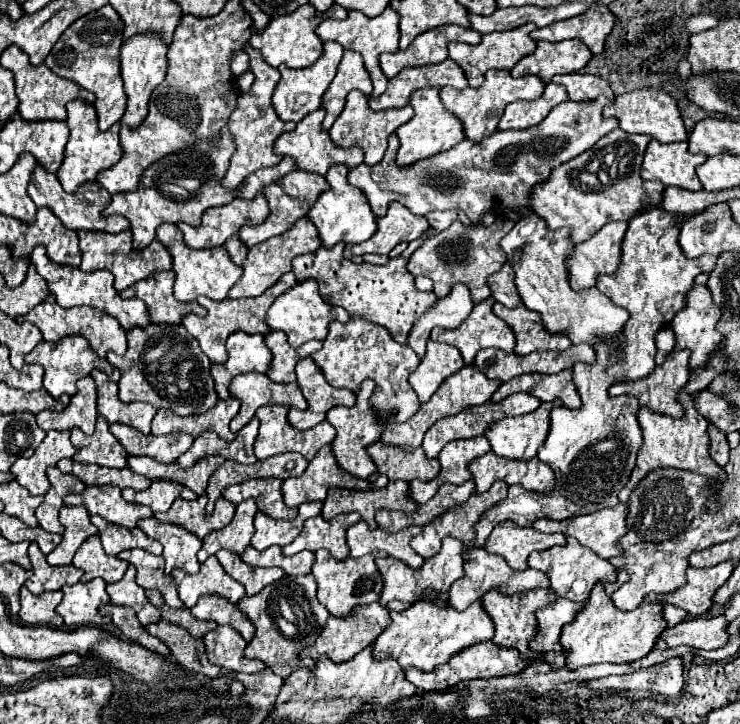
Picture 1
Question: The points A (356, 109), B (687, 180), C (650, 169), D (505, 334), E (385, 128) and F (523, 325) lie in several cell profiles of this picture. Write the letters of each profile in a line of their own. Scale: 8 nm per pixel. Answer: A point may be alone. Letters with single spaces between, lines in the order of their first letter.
A E
B C
D
F

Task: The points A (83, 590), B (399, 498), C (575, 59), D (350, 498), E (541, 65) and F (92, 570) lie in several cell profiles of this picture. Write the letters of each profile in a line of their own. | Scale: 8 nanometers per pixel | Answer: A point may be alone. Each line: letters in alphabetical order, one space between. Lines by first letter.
A
B D
C E
F

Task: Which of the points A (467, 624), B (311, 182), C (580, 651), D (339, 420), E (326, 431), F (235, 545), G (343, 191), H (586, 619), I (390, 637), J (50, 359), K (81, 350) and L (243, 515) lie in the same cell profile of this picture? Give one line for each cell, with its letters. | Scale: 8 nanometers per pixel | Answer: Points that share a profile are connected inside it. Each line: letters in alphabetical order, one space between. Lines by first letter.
A I
B
C H
D
E
F L
G
J K

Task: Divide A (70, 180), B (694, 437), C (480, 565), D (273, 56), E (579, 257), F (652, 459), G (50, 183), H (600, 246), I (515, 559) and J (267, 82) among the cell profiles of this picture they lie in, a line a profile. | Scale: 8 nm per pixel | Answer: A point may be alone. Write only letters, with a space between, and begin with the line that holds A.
A
B F
C
D
E H
G
I
J

